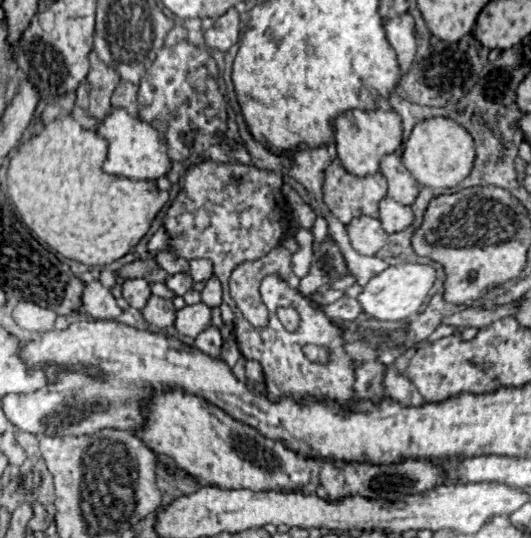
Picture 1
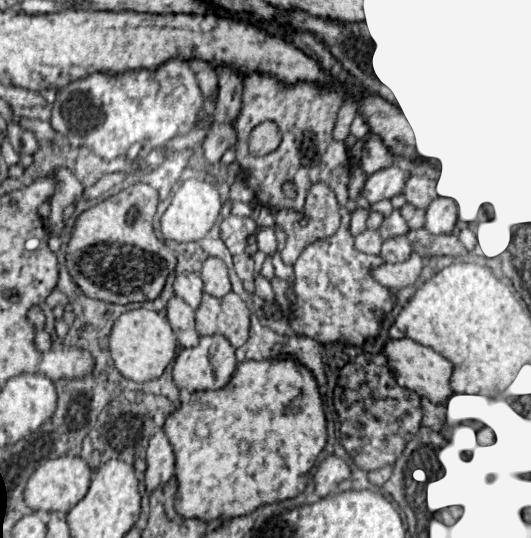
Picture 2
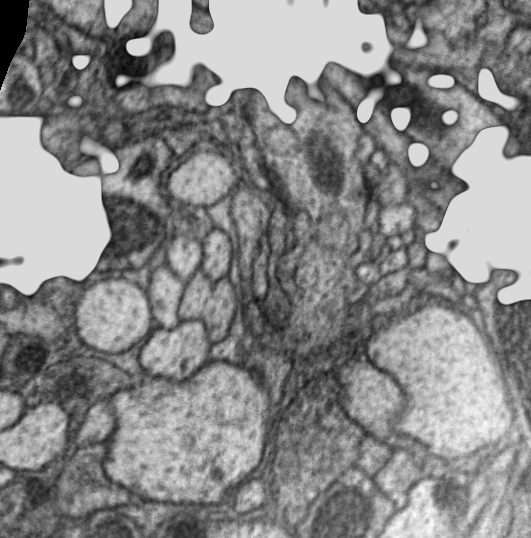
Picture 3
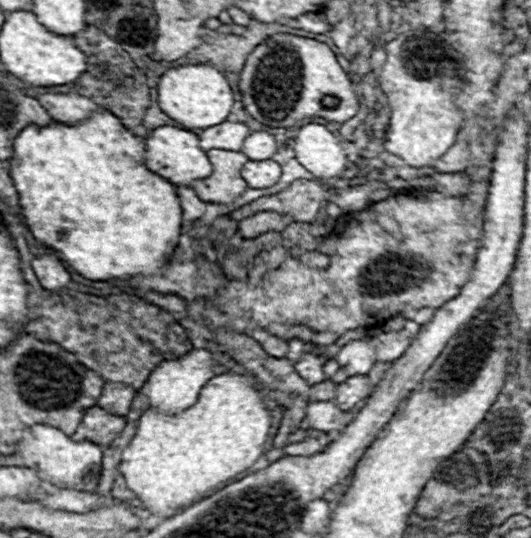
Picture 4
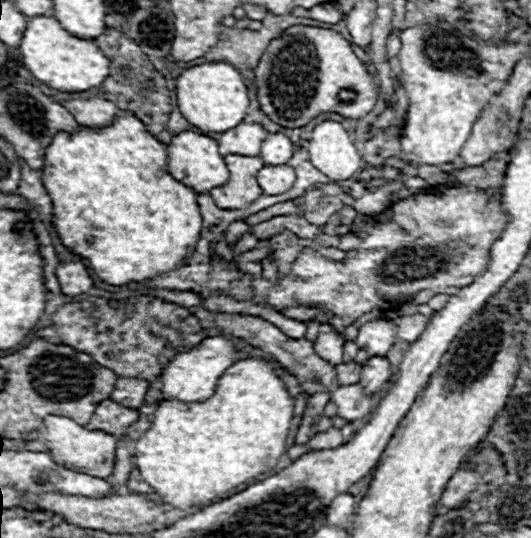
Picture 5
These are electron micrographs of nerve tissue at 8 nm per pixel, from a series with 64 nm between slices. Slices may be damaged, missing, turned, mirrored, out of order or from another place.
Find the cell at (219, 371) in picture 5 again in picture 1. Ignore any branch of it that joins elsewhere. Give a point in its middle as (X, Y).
(133, 151)

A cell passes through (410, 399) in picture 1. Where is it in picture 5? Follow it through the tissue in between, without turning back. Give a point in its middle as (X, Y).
(497, 129)

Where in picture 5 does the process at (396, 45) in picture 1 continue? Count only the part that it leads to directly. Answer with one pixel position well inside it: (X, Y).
(87, 113)

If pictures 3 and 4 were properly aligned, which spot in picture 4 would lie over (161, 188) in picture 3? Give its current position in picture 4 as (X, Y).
(308, 120)

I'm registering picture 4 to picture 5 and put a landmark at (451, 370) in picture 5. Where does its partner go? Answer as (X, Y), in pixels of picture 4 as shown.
(434, 386)

